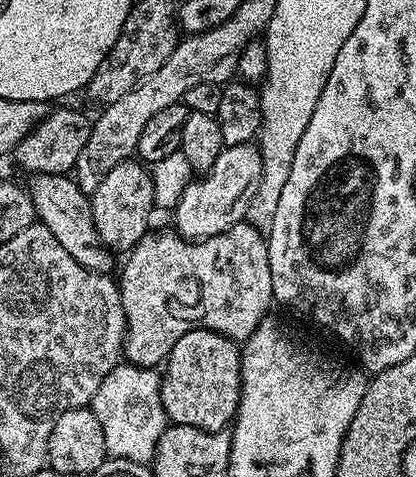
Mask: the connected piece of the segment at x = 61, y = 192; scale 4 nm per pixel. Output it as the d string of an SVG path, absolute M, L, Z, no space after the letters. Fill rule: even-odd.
M36 172L29 180L31 181L26 181L25 187L33 198L38 223L44 224L49 234L53 234L53 238L57 238L57 242L61 242L63 249L73 258L77 258L81 266L85 266L90 272L110 273L116 257L110 248L99 241L88 193L82 192L78 182L67 174L58 176Z

